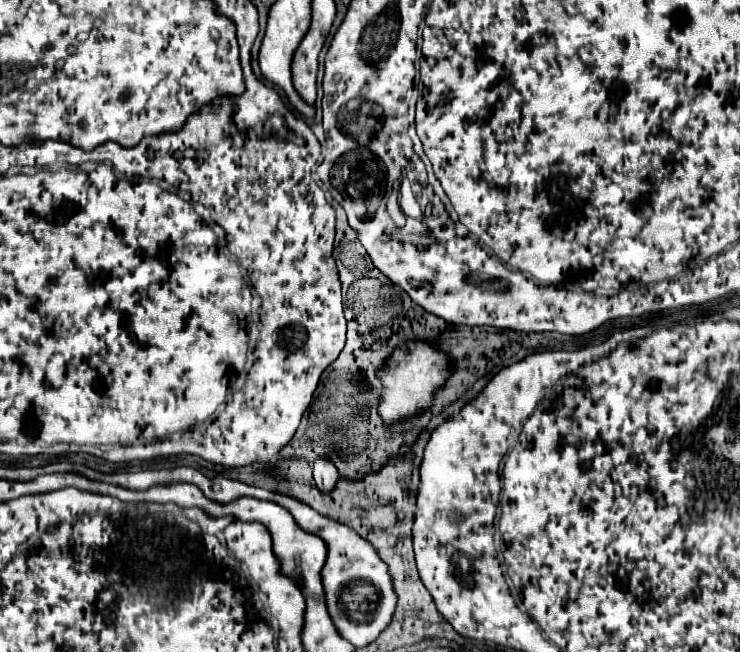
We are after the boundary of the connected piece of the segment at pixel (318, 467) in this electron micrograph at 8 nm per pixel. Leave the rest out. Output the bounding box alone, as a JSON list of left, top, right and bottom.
[314,456,338,492]

